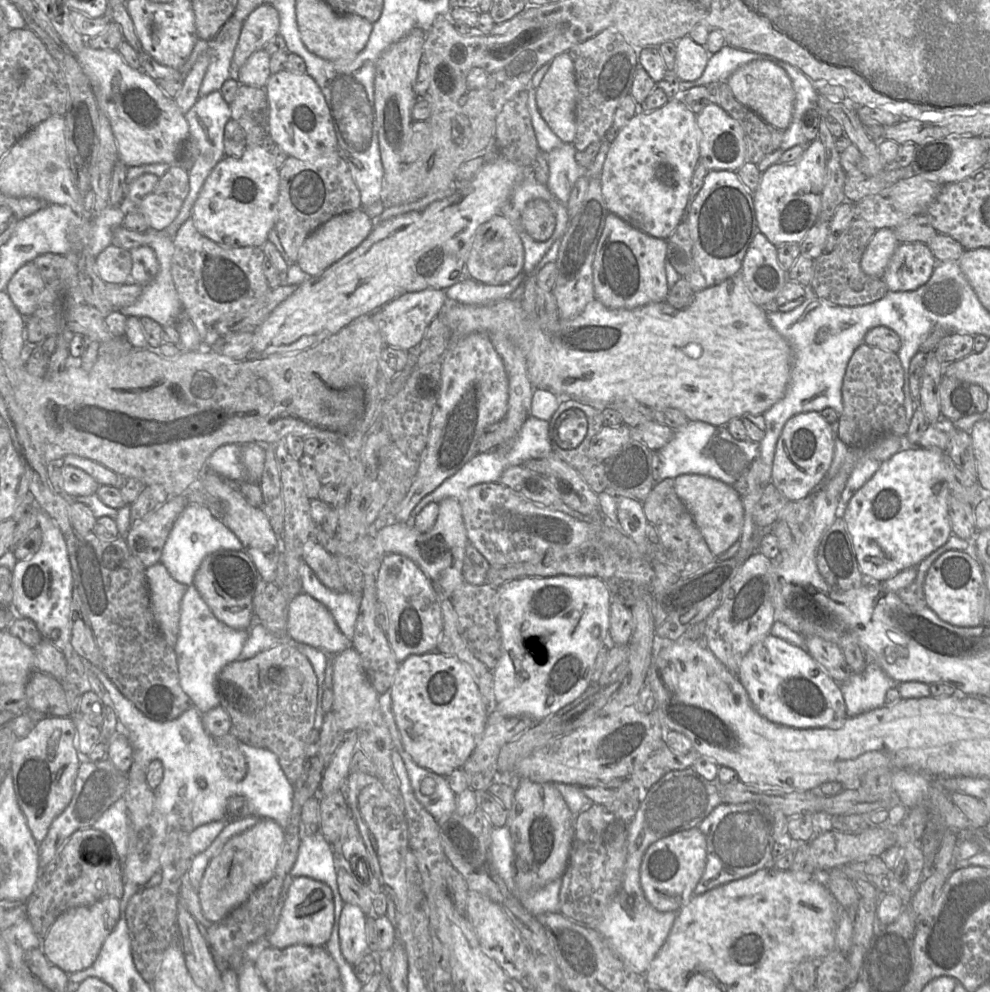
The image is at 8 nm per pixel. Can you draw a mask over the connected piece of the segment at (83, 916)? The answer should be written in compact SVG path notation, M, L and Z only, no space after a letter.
M106 896L90 905L63 912L42 940L42 949L50 962L70 974L90 967L96 960L103 942L120 919L120 899Z

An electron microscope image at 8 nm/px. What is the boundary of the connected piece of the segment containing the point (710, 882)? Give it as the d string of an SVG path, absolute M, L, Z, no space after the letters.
M758 802L720 804L698 825L706 837L707 858L704 872L693 895L744 878L773 866L772 848L787 832L788 817L779 809Z

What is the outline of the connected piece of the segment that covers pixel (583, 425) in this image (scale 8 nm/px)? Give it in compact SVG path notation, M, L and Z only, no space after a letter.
M572 408L562 413L555 422L559 424L553 429L553 438L563 450L572 450L578 447L584 440L587 429L587 417L585 413L578 409Z

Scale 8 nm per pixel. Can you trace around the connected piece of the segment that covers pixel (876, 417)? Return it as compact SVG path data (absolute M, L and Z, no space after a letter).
M860 345L851 356L842 384L843 412L838 437L850 448L865 448L879 437L905 437L909 423L904 408L904 370L898 355L879 347Z

